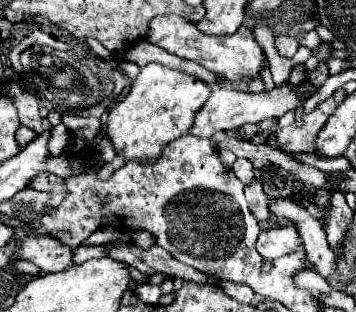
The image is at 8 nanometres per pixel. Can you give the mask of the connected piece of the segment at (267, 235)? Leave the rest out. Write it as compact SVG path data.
M294 225L286 227L274 227L274 229L264 229L258 235L256 249L264 259L278 259L288 253L292 253L298 247L298 233Z

